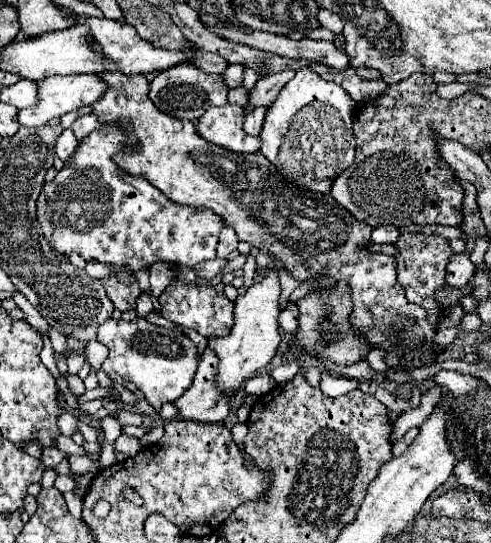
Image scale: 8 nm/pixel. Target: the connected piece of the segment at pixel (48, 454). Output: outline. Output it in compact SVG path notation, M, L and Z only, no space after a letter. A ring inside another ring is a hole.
M45 447L43 453L41 453L41 463L43 463L45 467L57 467L57 463L59 463L63 457L65 457L65 453L61 453L59 449L55 449L55 447Z

